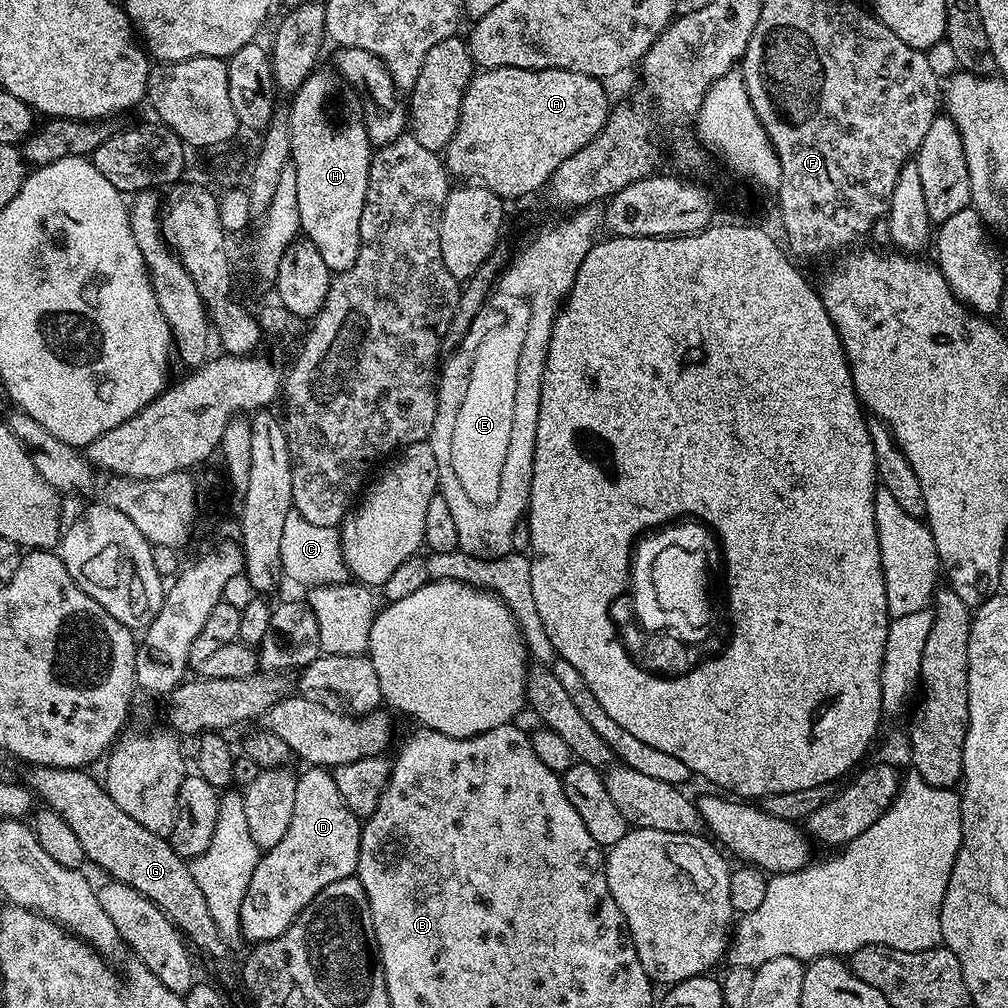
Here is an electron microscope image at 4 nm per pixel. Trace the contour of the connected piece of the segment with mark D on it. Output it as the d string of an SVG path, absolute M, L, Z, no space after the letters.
M308 766L303 770L304 773L296 776L297 790L290 826L287 827L282 840L261 855L258 866L250 878L246 898L242 898L240 931L243 939L252 940L253 945L281 936L294 922L297 914L326 886L330 886L330 882L338 882L347 876L356 876L360 853L361 817L356 816L350 810L350 806L346 806L346 802L342 802L342 794L338 794L338 786L329 769Z

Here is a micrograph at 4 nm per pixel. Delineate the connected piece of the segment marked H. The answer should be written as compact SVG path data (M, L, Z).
M317 70L291 97L289 116L290 162L297 171L300 232L318 246L318 254L331 272L345 272L358 258L362 206L374 151L364 125L361 97L335 71Z

